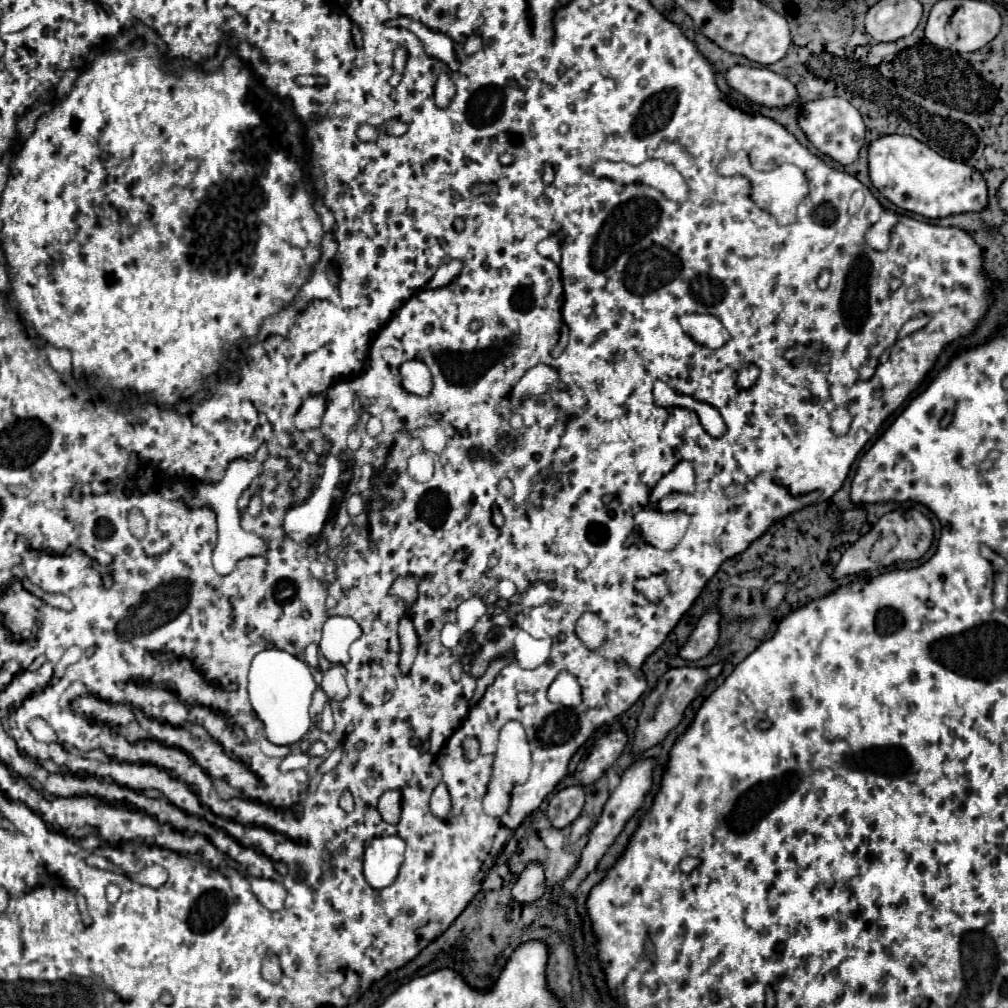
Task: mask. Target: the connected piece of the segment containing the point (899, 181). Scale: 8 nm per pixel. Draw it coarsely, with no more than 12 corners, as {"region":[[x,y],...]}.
{"region":[[912,136],[868,144],[872,184],[902,210],[986,206],[978,170]]}

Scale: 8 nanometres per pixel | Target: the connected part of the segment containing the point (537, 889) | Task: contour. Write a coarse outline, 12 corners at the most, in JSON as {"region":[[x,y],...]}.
{"region":[[532,864],[512,888],[516,902],[526,904],[544,894],[544,872]]}

